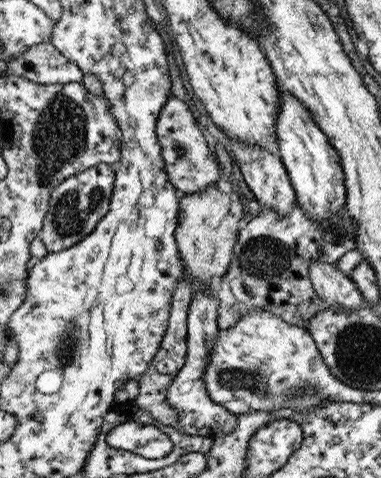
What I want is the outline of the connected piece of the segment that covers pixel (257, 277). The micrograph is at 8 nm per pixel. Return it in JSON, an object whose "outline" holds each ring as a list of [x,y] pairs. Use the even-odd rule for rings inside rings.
{"outline":[[[298,203],[289,212],[289,215],[278,215],[272,209],[262,210],[255,216],[244,229],[239,230],[239,235],[233,250],[231,263],[227,273],[221,278],[221,290],[219,292],[218,326],[220,330],[231,329],[244,315],[252,311],[254,307],[274,313],[283,321],[291,325],[307,329],[310,319],[319,311],[328,307],[319,294],[315,292],[310,280],[310,264],[314,261],[321,263],[336,263],[345,253],[356,247],[356,224],[348,214],[348,209],[342,206],[342,210],[335,215],[328,215],[322,221],[310,219]]]}

